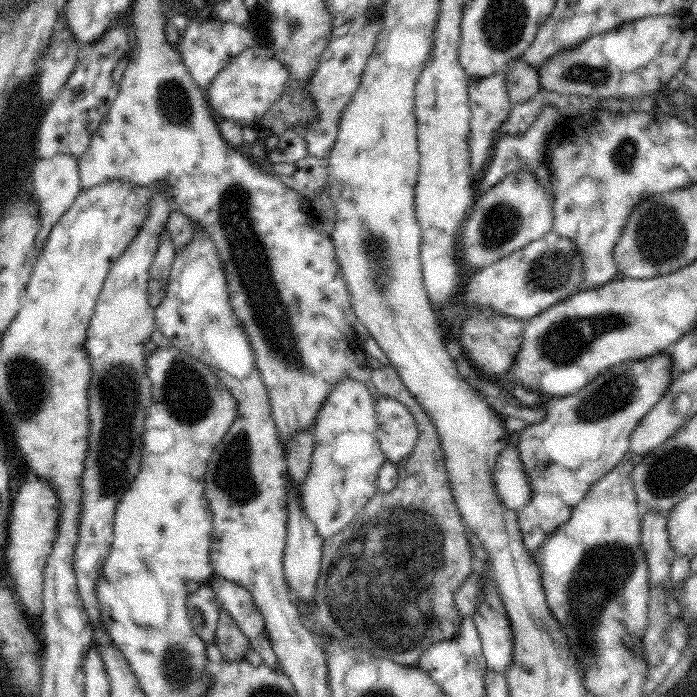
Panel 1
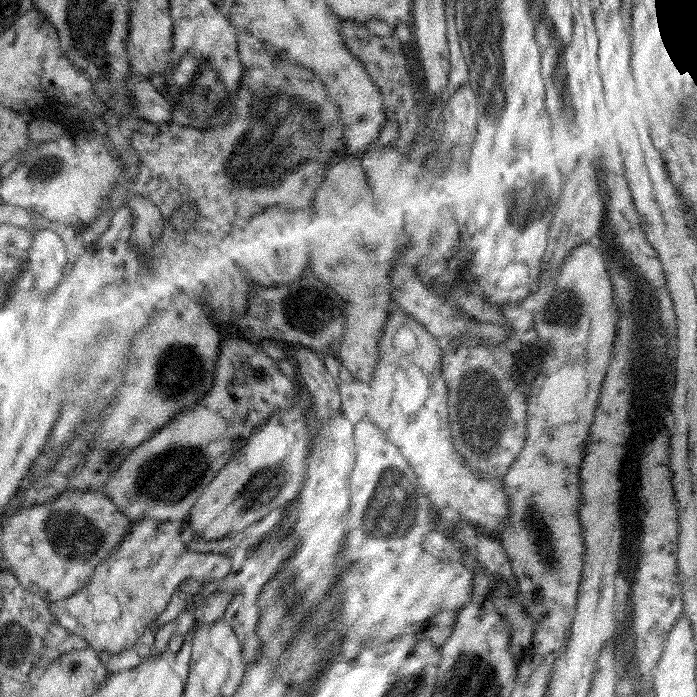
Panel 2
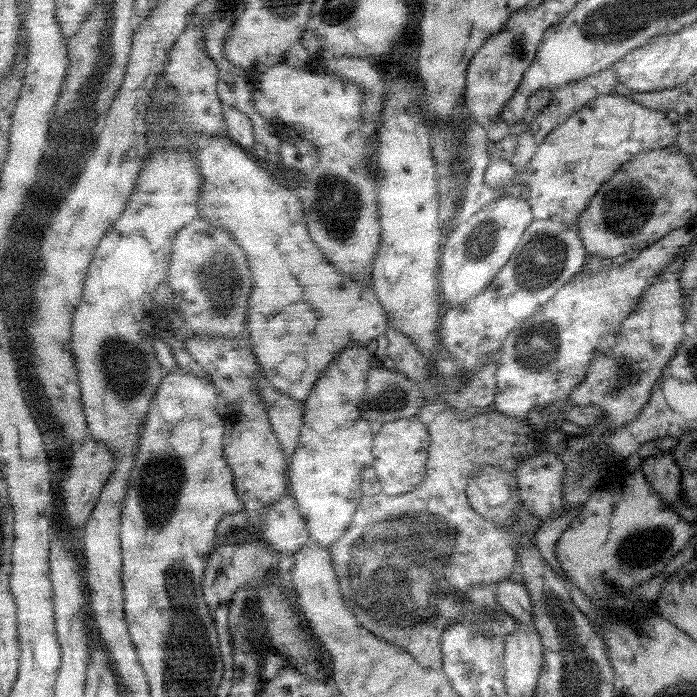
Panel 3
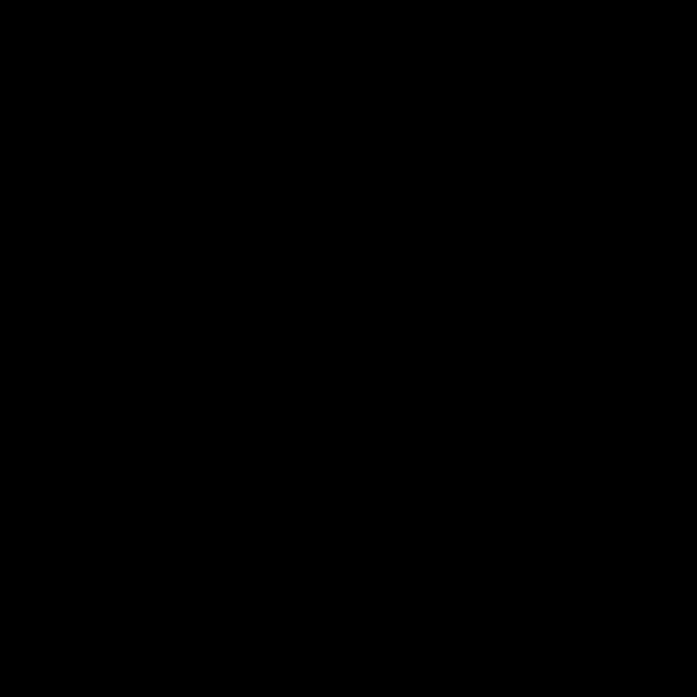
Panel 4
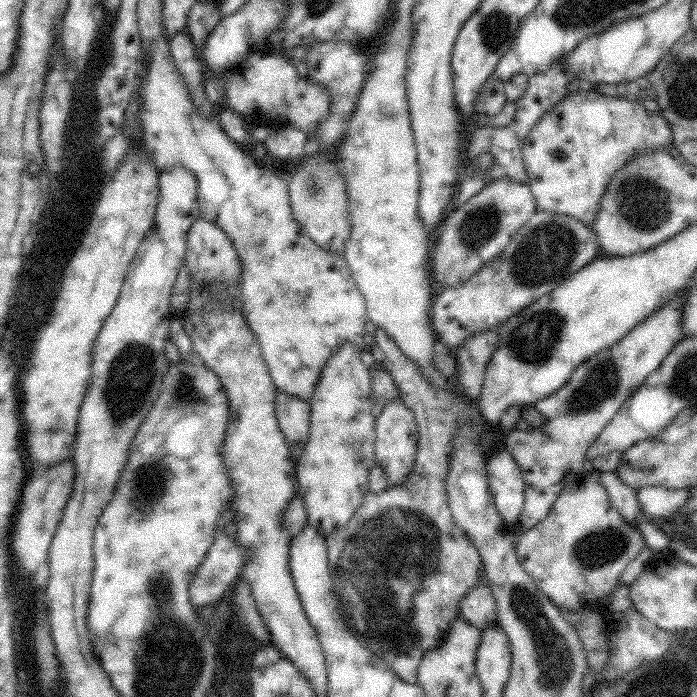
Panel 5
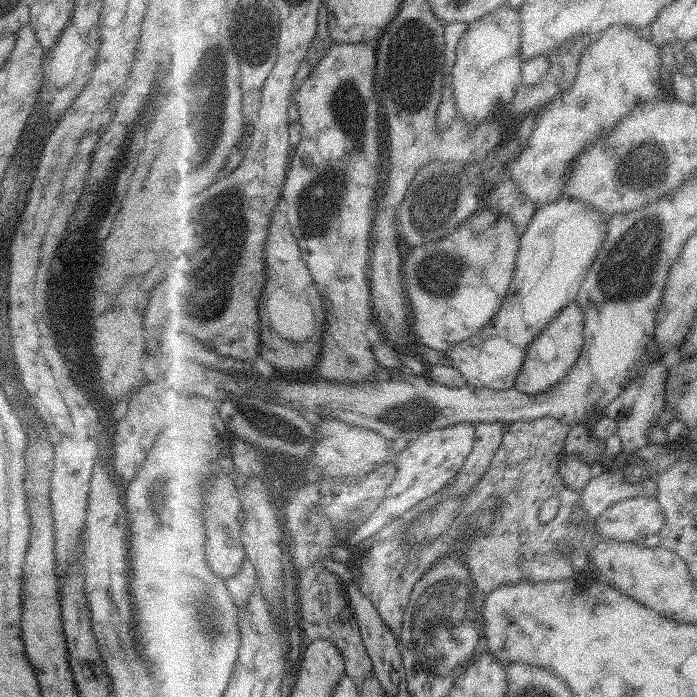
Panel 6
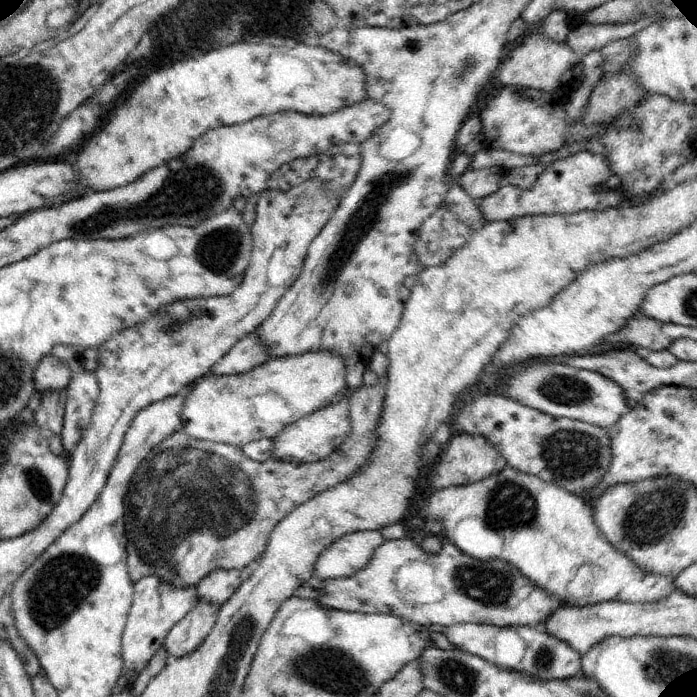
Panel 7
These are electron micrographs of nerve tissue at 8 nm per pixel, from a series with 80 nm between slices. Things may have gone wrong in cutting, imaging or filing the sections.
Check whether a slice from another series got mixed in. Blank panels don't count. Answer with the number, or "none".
none

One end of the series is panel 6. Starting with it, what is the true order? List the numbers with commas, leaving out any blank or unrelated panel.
6, 2, 3, 5, 7, 1

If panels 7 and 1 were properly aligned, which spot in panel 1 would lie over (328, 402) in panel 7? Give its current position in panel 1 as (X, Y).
(374, 402)

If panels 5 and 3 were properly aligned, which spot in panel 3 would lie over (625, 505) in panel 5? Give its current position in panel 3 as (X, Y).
(671, 501)

